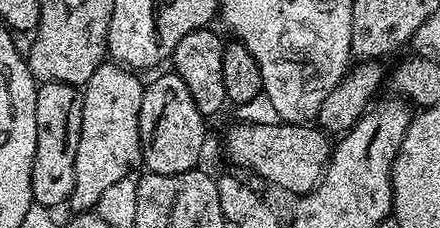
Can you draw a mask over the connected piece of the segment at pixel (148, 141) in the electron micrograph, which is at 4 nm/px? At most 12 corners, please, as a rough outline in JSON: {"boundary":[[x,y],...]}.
{"boundary":[[184,79],[144,88],[141,164],[185,175],[199,164],[207,118]]}

